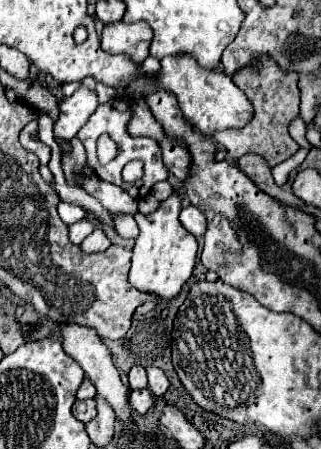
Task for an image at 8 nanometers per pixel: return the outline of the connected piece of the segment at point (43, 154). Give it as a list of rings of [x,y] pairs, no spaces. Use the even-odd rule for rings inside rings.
[[[31,121],[31,123],[25,125],[19,135],[21,139],[21,145],[25,149],[29,149],[31,153],[35,153],[41,161],[41,165],[47,165],[49,163],[49,157],[51,157],[51,147],[45,145],[39,137],[37,137],[37,121]]]

